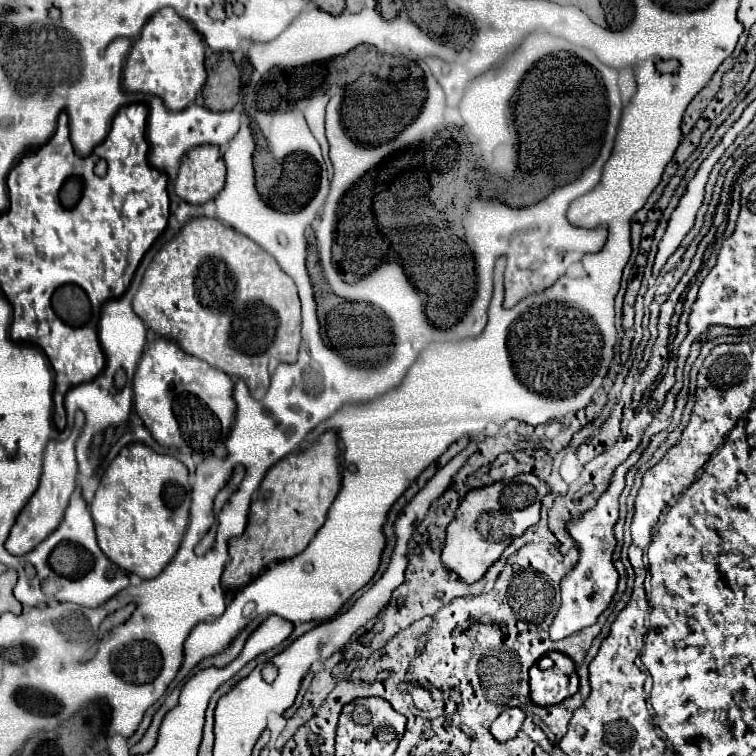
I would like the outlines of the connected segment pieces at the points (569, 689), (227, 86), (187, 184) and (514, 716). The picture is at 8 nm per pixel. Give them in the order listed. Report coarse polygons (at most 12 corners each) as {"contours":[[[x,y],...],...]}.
{"contours":[[[549,652],[551,668],[529,670],[531,700],[559,704],[579,690],[573,660]],[[227,52],[205,60],[205,106],[231,110],[241,98],[241,74]],[[217,146],[189,150],[175,192],[205,204],[225,186]],[[507,708],[493,724],[499,742],[517,736],[525,720],[523,710]]]}

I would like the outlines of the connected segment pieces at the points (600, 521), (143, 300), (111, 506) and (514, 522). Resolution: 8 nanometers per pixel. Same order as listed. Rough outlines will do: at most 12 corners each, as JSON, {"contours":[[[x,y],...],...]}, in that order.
{"contours":[[[667,400],[595,508],[569,524],[579,562],[561,582],[551,640],[595,624],[619,574],[611,554],[619,494],[649,440],[667,428]],[[189,220],[133,310],[249,390],[297,360],[295,282]],[[121,448],[91,502],[97,544],[155,578],[189,524],[187,468]],[[533,474],[467,492],[441,554],[467,584],[539,522]]]}

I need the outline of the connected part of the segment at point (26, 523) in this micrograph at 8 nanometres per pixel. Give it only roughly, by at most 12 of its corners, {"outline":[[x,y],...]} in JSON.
{"outline":[[73,434],[45,448],[37,492],[19,512],[5,548],[23,556],[59,524],[75,490]]}

